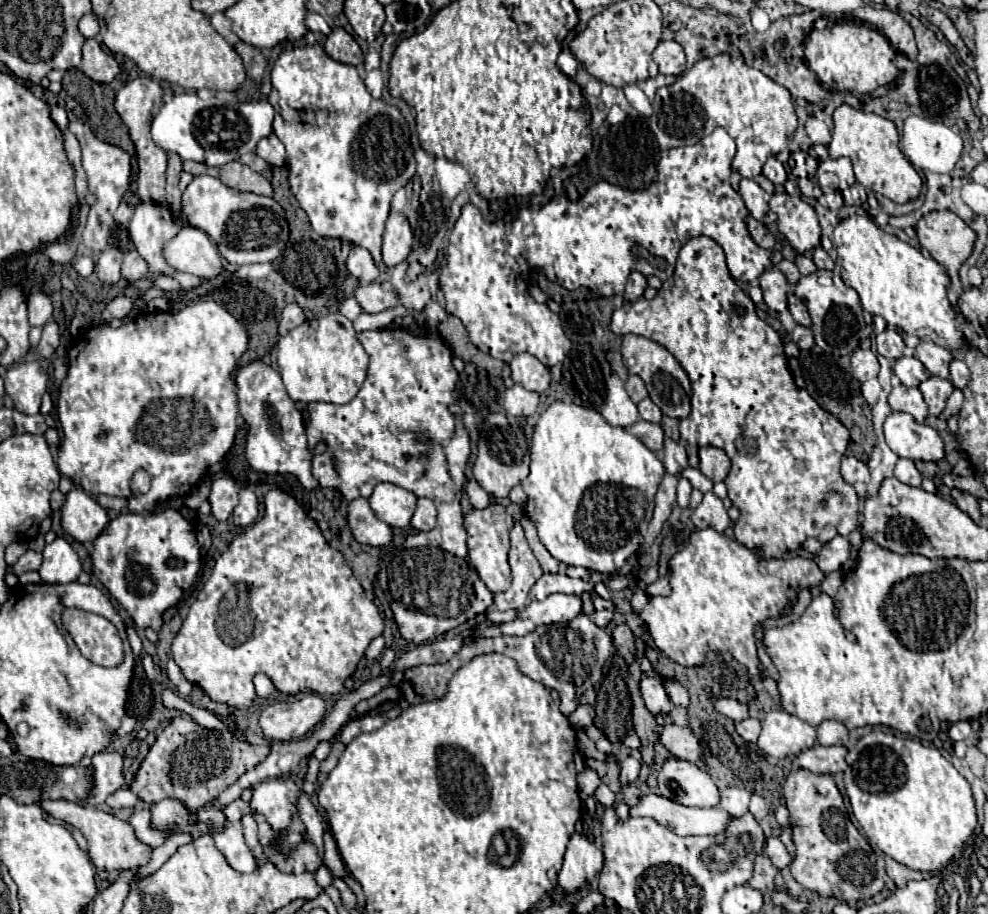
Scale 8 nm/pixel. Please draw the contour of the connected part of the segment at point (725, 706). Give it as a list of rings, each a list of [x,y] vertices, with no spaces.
[[[711,698],[711,702],[713,702],[713,706],[715,706],[721,714],[725,714],[727,718],[731,718],[733,722],[741,722],[741,720],[749,718],[747,706],[739,704],[739,702],[733,700],[733,698]]]

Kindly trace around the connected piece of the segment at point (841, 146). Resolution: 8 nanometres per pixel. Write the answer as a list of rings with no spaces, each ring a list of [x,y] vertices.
[[[841,104],[833,112],[833,132],[831,132],[831,144],[827,146],[829,158],[841,158],[849,156],[853,162],[855,178],[861,186],[871,188],[873,192],[883,194],[885,198],[891,198],[893,202],[907,202],[919,196],[921,192],[921,176],[917,170],[911,166],[909,160],[899,150],[899,134],[897,128],[891,120],[877,116],[877,114],[867,114],[861,110],[855,110],[847,104]]]

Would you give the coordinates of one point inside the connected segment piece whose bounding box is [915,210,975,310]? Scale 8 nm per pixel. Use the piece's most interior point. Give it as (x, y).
(944, 235)

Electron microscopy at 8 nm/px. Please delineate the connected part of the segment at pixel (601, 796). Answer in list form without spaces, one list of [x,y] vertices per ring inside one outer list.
[[[604,783],[598,786],[594,793],[594,797],[605,807],[613,806],[615,800],[615,794]]]

